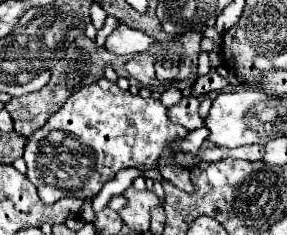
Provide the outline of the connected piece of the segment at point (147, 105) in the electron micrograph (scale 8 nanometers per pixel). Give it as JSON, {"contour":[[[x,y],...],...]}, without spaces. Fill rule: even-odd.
{"contour":[[[106,78],[84,86],[82,90],[74,92],[66,104],[48,120],[48,124],[40,130],[36,130],[26,146],[24,162],[28,166],[26,176],[30,182],[38,188],[38,196],[44,204],[54,204],[60,198],[94,198],[102,186],[116,176],[122,168],[140,168],[140,170],[152,170],[156,168],[156,162],[160,158],[160,152],[164,150],[166,142],[180,140],[188,134],[182,126],[176,126],[168,122],[166,108],[152,98],[132,96],[130,92],[120,90],[114,82],[108,82]]]}

